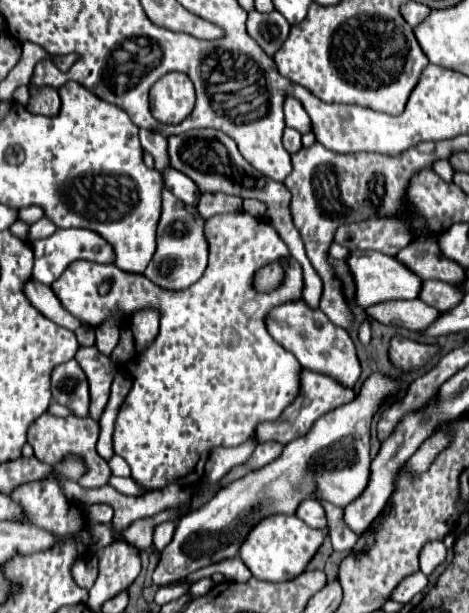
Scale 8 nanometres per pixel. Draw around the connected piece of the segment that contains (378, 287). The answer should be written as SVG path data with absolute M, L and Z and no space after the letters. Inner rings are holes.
M356 250L356 252L350 252L348 264L356 278L356 302L364 308L386 300L414 300L420 296L422 278L394 256L386 256L382 252Z

